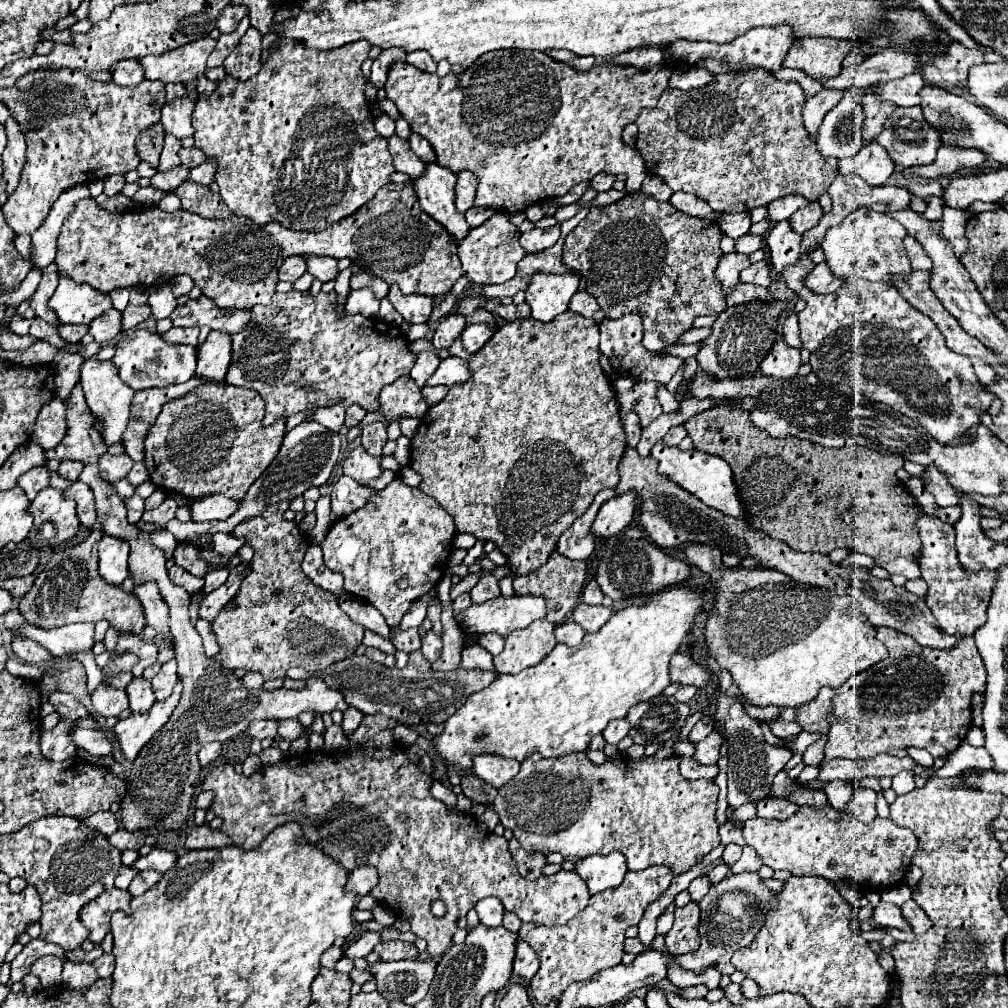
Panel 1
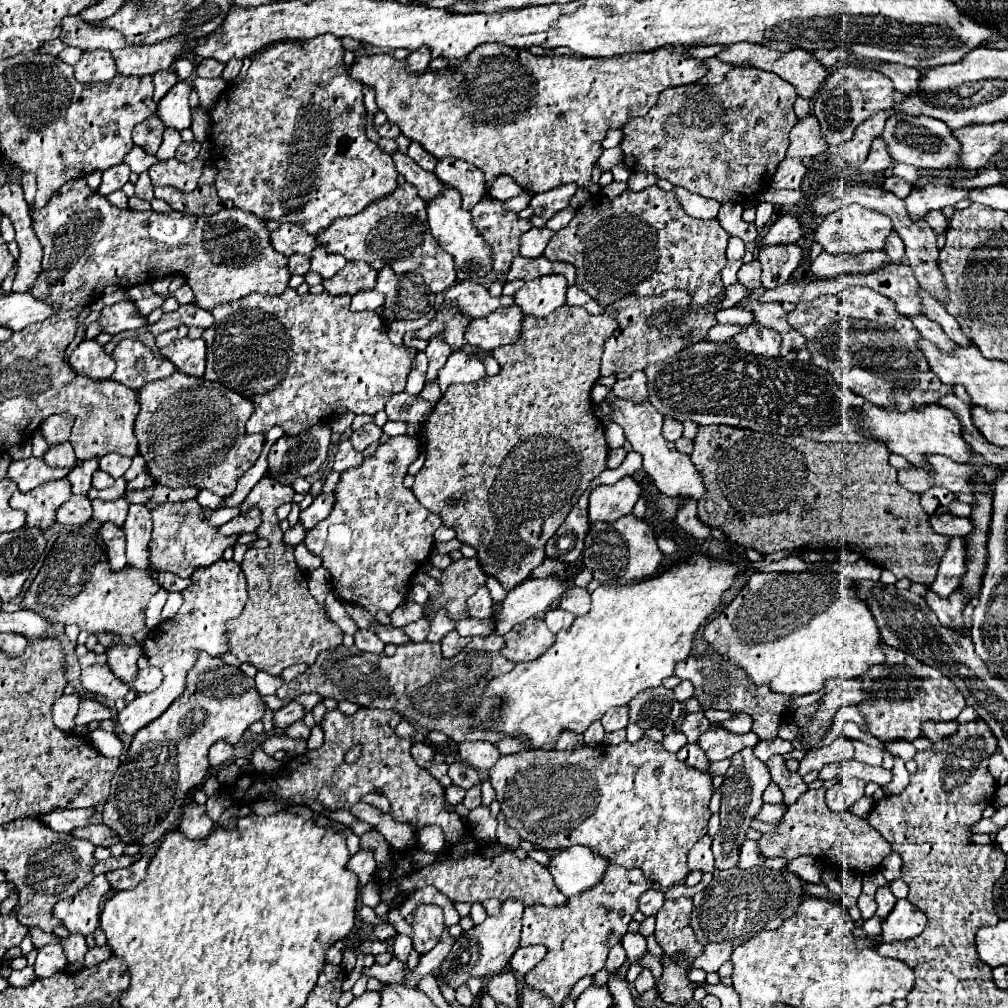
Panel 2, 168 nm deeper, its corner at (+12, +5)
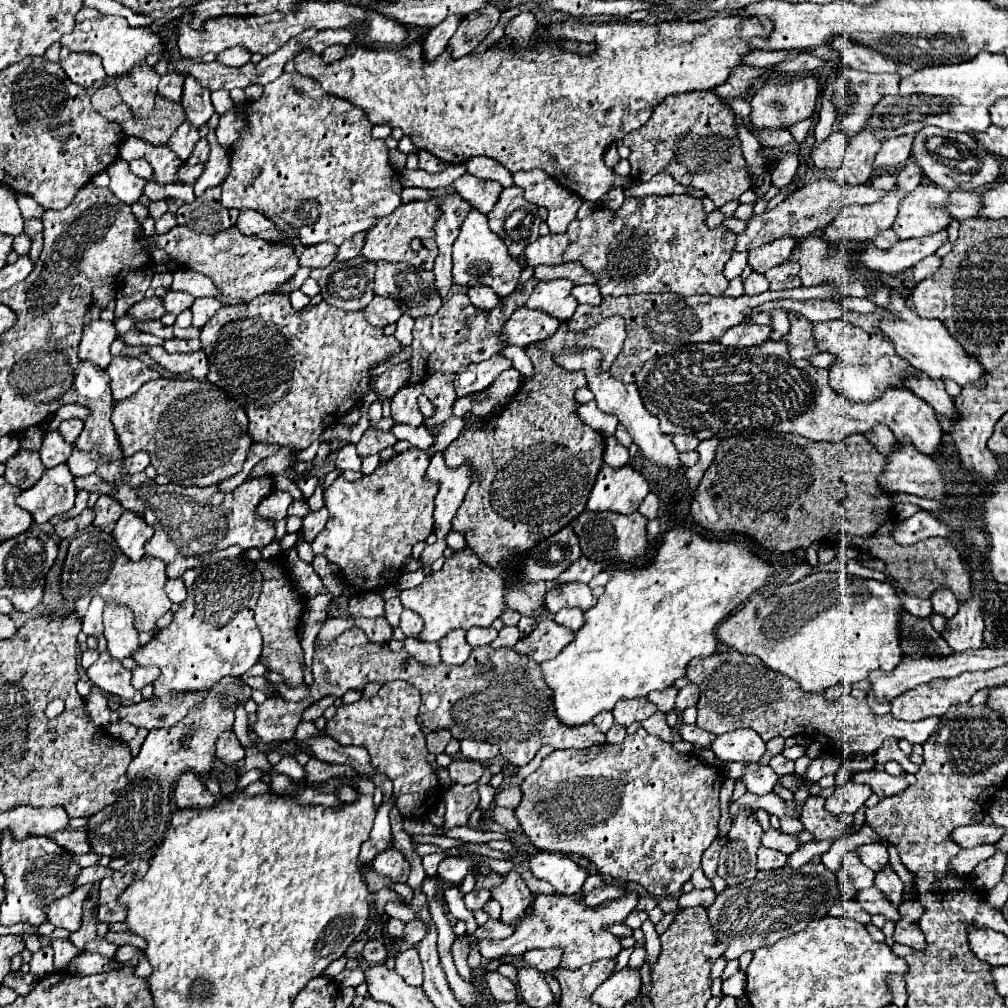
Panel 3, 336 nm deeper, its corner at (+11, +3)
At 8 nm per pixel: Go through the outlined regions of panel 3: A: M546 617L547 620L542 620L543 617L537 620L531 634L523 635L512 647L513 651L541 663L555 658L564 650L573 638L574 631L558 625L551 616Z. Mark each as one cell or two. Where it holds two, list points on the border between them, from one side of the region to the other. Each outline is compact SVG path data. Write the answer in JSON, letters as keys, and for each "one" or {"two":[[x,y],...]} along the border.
{"A":"one"}

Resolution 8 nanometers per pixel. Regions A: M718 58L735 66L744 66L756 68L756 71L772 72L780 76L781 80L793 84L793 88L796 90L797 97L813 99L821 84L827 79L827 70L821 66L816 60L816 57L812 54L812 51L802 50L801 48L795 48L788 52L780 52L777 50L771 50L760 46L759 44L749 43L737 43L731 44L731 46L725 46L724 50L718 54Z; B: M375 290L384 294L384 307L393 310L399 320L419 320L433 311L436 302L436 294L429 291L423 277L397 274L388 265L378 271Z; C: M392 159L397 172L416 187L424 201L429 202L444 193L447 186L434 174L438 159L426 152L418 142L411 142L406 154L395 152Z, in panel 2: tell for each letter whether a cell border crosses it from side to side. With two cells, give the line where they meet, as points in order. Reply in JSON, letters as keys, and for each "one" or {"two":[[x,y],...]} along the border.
{"A":"one","B":"one","C":{"two":[[405,154],[422,168],[433,172]]}}

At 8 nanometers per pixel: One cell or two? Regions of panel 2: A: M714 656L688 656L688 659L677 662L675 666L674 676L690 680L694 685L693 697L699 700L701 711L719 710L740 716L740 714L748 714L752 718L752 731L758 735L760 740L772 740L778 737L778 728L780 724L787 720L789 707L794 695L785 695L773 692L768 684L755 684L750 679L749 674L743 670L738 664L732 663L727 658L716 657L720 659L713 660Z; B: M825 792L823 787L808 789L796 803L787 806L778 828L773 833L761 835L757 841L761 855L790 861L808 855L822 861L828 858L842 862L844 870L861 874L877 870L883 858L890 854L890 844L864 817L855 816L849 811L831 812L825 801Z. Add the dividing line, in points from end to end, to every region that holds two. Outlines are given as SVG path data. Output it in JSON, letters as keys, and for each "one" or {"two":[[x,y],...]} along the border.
{"A":"one","B":"one"}

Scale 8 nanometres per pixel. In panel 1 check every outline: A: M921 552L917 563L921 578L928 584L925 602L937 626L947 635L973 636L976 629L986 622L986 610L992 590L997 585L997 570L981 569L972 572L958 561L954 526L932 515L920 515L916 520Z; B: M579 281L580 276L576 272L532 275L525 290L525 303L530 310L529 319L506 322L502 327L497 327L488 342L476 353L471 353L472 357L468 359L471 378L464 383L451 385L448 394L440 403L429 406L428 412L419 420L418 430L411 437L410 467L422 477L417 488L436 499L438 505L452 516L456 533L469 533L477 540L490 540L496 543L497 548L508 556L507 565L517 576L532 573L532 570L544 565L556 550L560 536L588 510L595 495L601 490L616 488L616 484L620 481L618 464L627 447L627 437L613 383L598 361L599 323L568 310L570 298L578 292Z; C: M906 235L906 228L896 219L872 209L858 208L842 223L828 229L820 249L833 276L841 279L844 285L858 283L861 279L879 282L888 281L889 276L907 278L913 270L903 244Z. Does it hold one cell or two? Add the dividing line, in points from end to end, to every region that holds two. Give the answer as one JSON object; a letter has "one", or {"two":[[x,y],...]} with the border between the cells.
{"A":"one","B":{"two":[[567,310],[547,322],[538,320],[530,315]]},"C":"one"}

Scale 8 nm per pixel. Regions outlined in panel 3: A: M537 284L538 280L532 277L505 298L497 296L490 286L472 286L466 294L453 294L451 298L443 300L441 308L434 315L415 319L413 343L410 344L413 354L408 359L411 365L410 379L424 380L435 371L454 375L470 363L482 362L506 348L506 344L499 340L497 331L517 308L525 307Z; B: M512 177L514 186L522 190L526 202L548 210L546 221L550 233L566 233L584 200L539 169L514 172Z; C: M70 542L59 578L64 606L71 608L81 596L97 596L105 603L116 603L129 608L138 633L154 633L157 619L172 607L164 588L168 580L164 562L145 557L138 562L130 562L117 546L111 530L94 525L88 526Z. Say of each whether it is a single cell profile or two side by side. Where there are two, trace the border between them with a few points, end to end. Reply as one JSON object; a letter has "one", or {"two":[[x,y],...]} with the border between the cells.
{"A":{"two":[[466,293],[468,299],[482,310],[494,308],[501,298]]},"B":"one","C":"one"}

